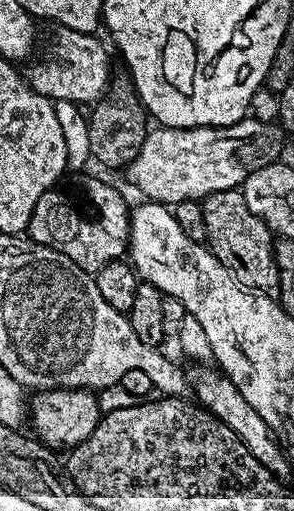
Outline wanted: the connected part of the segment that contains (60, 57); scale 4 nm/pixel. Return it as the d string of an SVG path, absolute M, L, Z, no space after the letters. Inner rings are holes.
M74 29L56 30L57 38L53 41L53 58L42 65L33 65L27 72L27 80L37 93L52 99L71 100L85 107L95 103L109 88L109 53L103 42L93 33L80 33Z

